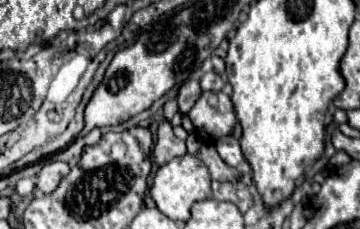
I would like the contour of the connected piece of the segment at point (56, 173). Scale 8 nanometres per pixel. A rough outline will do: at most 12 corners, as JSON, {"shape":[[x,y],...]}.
{"shape":[[50,161],[38,173],[38,191],[52,193],[68,175],[64,161]]}

